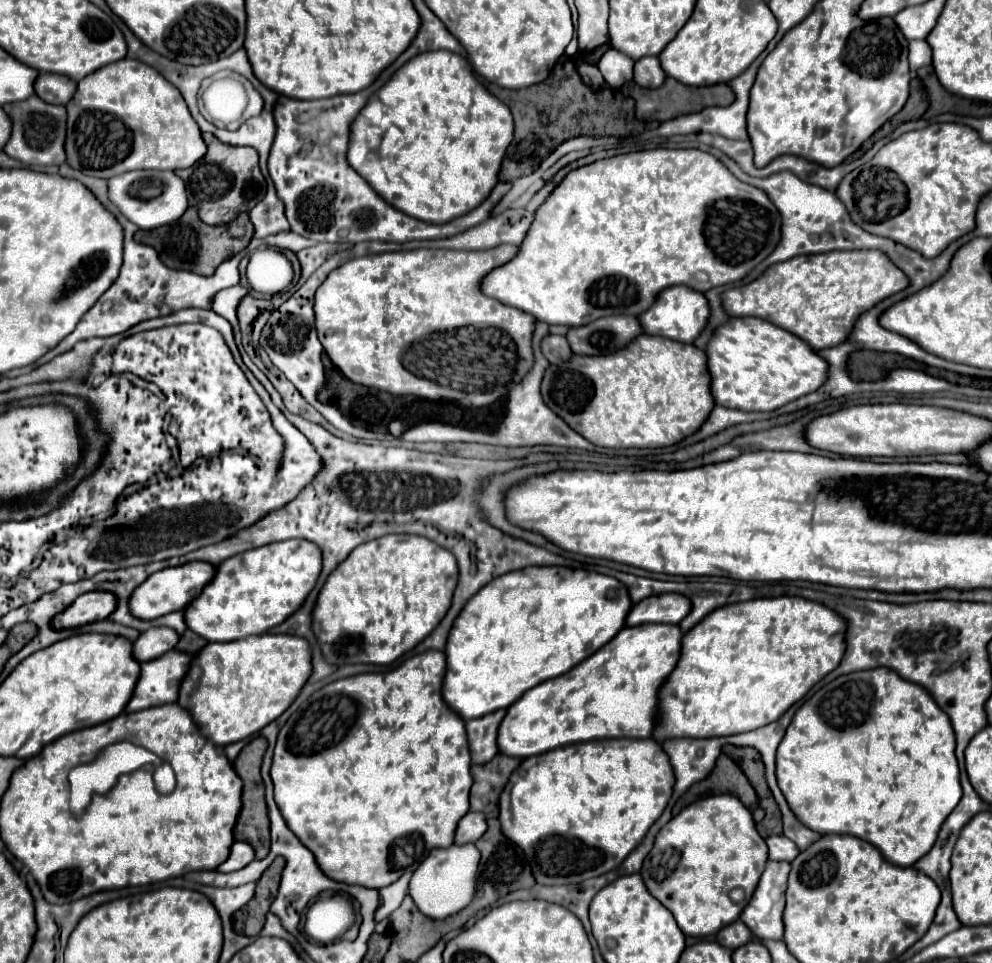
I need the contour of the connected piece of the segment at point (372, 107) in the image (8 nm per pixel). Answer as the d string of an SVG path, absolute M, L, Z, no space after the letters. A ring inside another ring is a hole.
M448 50L422 52L408 60L370 96L352 124L348 164L394 208L426 222L450 222L476 208L496 186L500 164L512 142L512 114L472 74L470 64Z

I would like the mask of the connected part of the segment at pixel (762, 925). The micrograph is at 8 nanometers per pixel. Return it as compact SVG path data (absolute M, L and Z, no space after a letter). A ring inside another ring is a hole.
M768 860L766 870L748 906L740 914L740 920L760 940L764 938L780 940L784 934L782 910L784 910L784 890L786 890L788 872L790 872L788 862Z

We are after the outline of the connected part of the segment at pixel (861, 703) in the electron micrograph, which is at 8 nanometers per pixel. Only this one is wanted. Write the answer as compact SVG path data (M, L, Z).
M884 666L838 676L836 680L824 684L812 698L808 698L798 708L798 712L794 714L794 718L786 730L784 742L778 746L776 778L778 778L778 786L784 794L790 810L796 814L796 818L800 818L800 822L804 822L804 826L808 826L810 830L816 830L820 834L830 834L830 832L852 834L866 842L872 842L884 854L884 858L896 866L912 866L920 856L930 852L942 822L956 808L956 804L962 796L960 770L958 770L958 762L954 756L954 730L950 724L950 718L940 710L940 706L936 706L934 698L922 686L916 686L914 682L900 678L894 670L884 668Z

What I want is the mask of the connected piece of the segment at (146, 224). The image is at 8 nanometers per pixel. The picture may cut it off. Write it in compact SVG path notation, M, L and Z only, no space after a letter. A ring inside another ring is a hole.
M132 170L128 174L118 174L116 178L110 178L108 198L130 222L134 222L142 230L172 224L188 208L184 182L174 172L160 172L160 170Z

